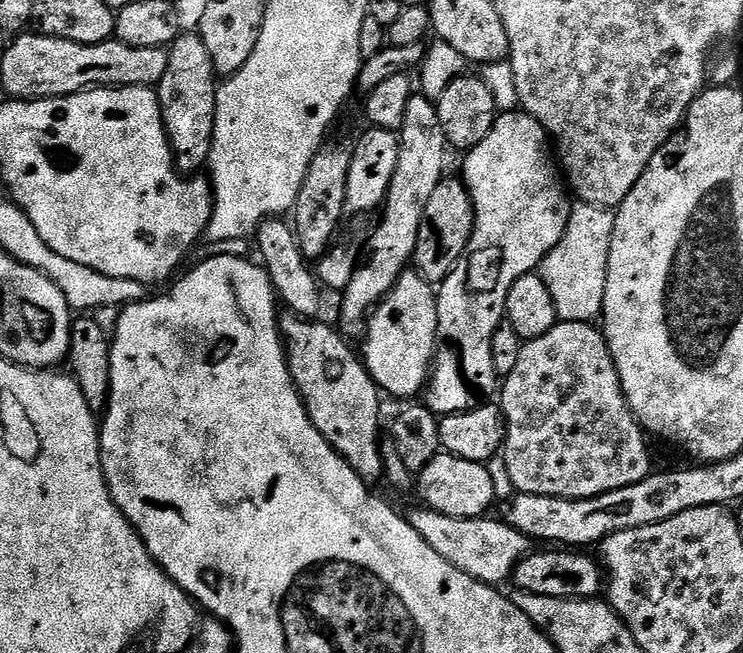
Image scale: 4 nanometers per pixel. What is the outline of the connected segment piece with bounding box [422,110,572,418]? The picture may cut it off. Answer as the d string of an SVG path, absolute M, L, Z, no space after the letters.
M501 111L494 122L494 130L490 130L485 140L478 142L478 146L474 146L463 157L462 179L476 211L476 225L472 227L467 254L458 261L438 288L436 354L422 396L423 403L437 417L453 416L480 408L497 395L498 377L494 370L494 358L490 358L490 338L494 338L494 330L498 330L500 321L505 319L504 307L510 286L514 286L518 278L535 273L543 265L550 250L558 246L566 230L572 208L568 204L569 193L565 181L554 163L554 152L549 140L545 128L527 112Z

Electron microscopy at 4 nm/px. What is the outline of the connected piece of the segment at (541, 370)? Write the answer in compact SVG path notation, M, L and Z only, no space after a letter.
M557 322L546 334L527 341L514 370L503 377L498 404L506 425L502 455L517 493L571 500L594 498L610 490L622 490L622 486L634 486L653 471L644 441L646 433L624 397L614 358L595 323Z

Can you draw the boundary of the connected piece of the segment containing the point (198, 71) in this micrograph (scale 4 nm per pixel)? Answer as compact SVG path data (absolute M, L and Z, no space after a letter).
M198 34L177 36L168 48L168 57L170 66L166 66L166 74L162 74L162 82L155 89L155 94L162 110L164 129L177 172L196 174L212 158L218 73L210 58L210 50L206 50L206 42L202 42Z

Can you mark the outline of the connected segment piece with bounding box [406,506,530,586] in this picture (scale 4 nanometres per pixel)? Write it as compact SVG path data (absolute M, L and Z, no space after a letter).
M420 506L417 512L407 513L406 519L430 547L446 558L446 562L483 584L503 585L503 580L515 573L516 563L530 551L528 537L514 530L503 519L488 520L484 516L450 518L450 514L434 512L427 506Z

